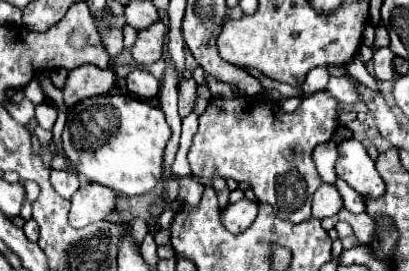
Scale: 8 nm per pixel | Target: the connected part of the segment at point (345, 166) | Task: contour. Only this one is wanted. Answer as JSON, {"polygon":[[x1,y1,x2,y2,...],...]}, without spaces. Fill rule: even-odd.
{"polygon":[[347,139,337,145,337,175,347,181,363,199,379,199,385,195,385,183,375,169,375,161,369,157,363,143,357,139]]}

